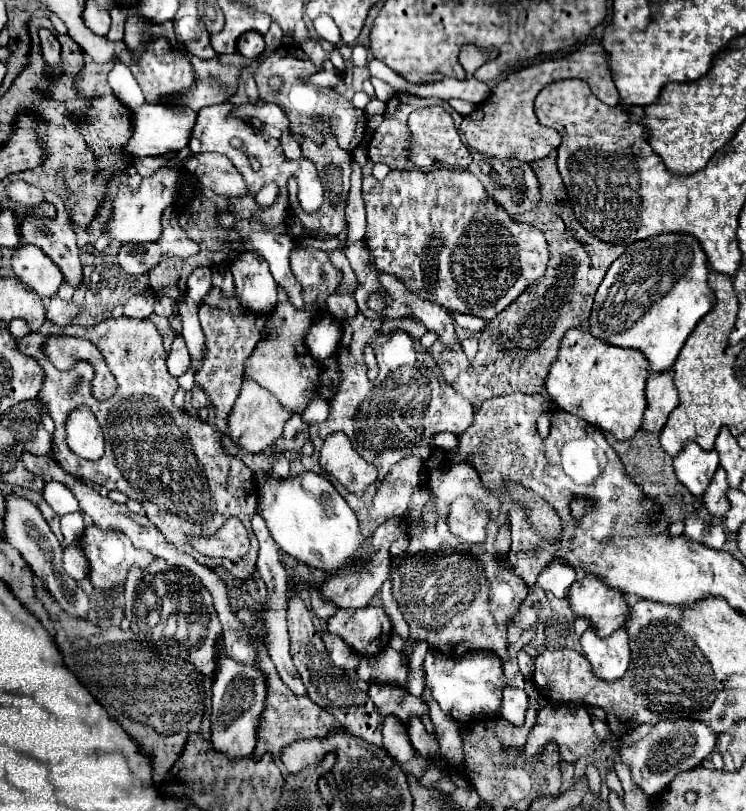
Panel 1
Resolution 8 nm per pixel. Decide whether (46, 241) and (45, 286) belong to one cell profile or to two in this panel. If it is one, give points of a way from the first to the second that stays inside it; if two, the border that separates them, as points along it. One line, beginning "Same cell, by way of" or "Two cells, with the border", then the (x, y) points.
Two cells, with the border (22, 244), (33, 244), (40, 248), (50, 260), (53, 260), (60, 267), (65, 281)

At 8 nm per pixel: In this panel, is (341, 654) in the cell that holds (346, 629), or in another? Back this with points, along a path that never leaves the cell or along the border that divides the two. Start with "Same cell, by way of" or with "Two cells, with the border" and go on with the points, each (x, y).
Two cells, with the border (327, 631), (342, 638), (360, 657)

